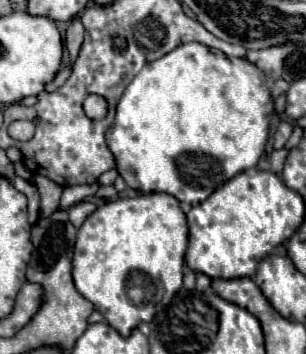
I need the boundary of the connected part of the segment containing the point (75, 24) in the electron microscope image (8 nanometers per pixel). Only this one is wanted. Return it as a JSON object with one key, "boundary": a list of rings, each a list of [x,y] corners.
{"boundary":[[[81,20],[71,22],[71,26],[65,32],[65,44],[67,44],[67,50],[69,50],[71,62],[75,62],[77,52],[79,52],[81,44],[83,44],[83,24],[81,24]]]}

